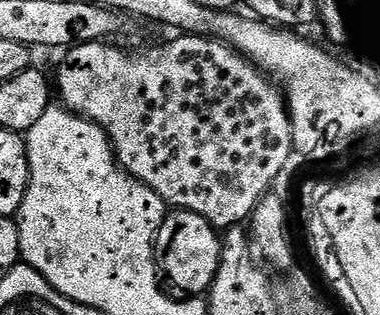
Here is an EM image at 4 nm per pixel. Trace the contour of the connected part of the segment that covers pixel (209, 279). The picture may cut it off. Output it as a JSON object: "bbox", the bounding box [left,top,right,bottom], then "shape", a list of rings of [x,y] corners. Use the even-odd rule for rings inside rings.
{"bbox":[154,209,222,297],"shape":[[[175,209],[166,214],[163,225],[157,231],[154,243],[155,261],[162,274],[166,274],[183,291],[182,294],[199,297],[213,286],[221,263],[221,244],[222,240],[213,224],[197,213]]]}

